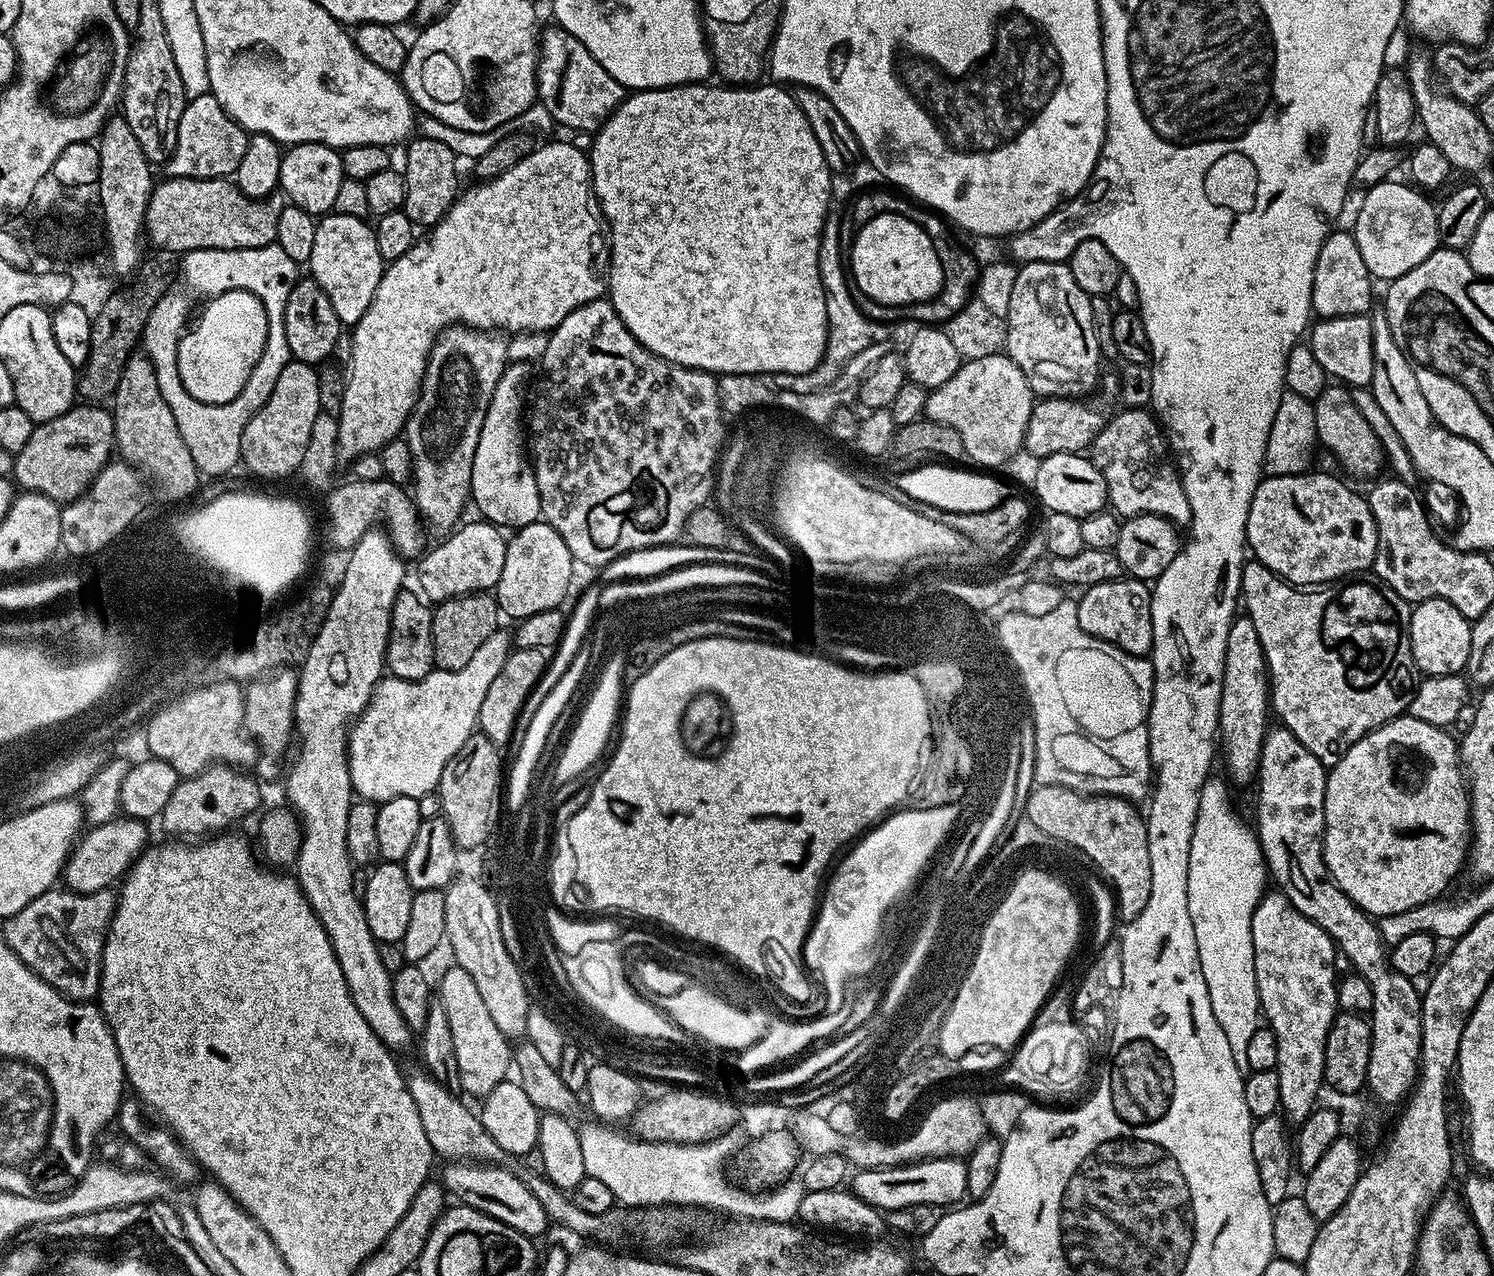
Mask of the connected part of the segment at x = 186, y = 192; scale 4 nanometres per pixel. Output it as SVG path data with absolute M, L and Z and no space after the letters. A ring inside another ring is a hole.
M173 176L164 178L152 190L148 209L144 215L144 232L149 245L164 252L183 254L217 248L261 248L275 244L278 234L278 217L286 203L283 192L275 190L260 199L252 199L239 191L231 179L200 180Z

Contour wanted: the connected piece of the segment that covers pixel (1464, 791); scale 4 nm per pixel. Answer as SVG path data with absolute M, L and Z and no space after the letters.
M1410 715L1398 716L1391 720L1388 724L1383 724L1381 728L1375 728L1370 734L1366 734L1358 742L1354 742L1354 746L1350 746L1350 750L1346 750L1346 754L1338 761L1335 766L1328 772L1328 781L1326 782L1326 794L1324 795L1324 835L1322 837L1324 842L1324 865L1328 868L1328 875L1337 886L1351 898L1356 905L1358 905L1363 912L1367 912L1373 918L1381 918L1390 916L1392 914L1399 914L1404 910L1410 910L1412 907L1422 906L1432 901L1439 901L1444 895L1443 892L1447 890L1452 884L1452 879L1460 872L1460 867L1465 867L1466 857L1470 852L1470 788L1466 783L1465 773L1462 771L1462 761L1460 759L1460 749L1458 747L1458 740L1451 731L1439 728L1438 726L1430 726L1430 722L1422 722L1418 718Z

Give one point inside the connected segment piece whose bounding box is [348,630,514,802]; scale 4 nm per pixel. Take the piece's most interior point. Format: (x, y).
(403, 744)

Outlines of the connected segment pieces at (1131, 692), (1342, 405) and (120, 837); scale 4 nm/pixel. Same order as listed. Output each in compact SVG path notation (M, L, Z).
M1065 598L1050 614L1031 617L1013 610L995 624L1024 673L1032 696L1030 723L1036 727L1036 776L1040 784L1071 785L1077 792L1122 796L1133 802L1140 802L1143 796L1145 799L1150 792L1148 707L1152 701L1152 677L1147 671L1136 672L1133 676L1120 672L1117 676L1096 680L1096 668L1140 668L1143 664L1145 667L1145 657L1131 656L1110 642L1082 631L1076 617L1076 600L1072 598Z
M1330 384L1314 401L1314 406L1317 441L1336 456L1344 469L1360 478L1372 475L1375 477L1380 466L1383 467L1384 464L1382 447L1372 428L1366 423L1366 418L1356 408L1351 391L1345 385Z
M120 814L98 824L97 828L89 832L88 837L86 834L75 845L68 863L64 865L62 880L63 883L68 883L65 885L71 891L103 892L111 889L111 884L115 885L144 853L144 849L149 847L149 825L145 821L133 820L131 816Z

